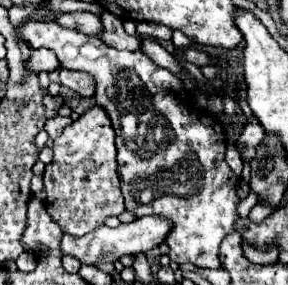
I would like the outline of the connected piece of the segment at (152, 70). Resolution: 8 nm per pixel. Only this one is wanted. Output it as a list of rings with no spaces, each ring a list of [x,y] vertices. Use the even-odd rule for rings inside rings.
[[[26,20],[20,28],[22,38],[30,48],[50,48],[60,62],[60,68],[86,72],[96,82],[94,100],[106,110],[112,126],[116,126],[116,148],[118,148],[118,176],[122,182],[122,194],[126,210],[136,218],[140,216],[166,216],[172,224],[166,244],[170,248],[170,260],[178,264],[194,264],[198,268],[222,268],[220,242],[226,234],[236,230],[238,216],[238,178],[224,160],[226,134],[220,120],[208,112],[200,112],[188,100],[182,80],[170,70],[154,64],[142,52],[114,50],[100,38],[80,34],[70,28],[62,28],[46,20]],[[122,122],[130,122],[130,128],[122,130]],[[174,172],[176,196],[156,196],[150,206],[140,204],[138,178],[156,182],[156,188],[164,180],[168,182]]]

